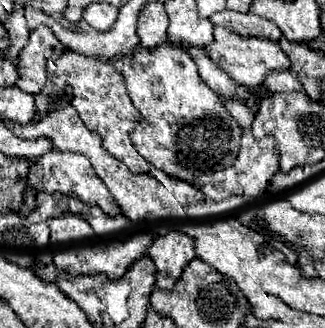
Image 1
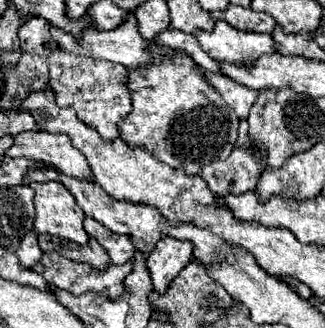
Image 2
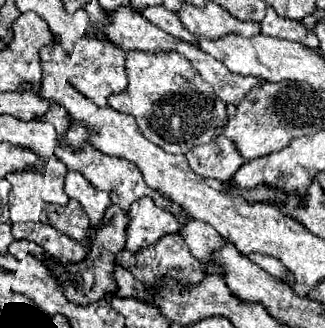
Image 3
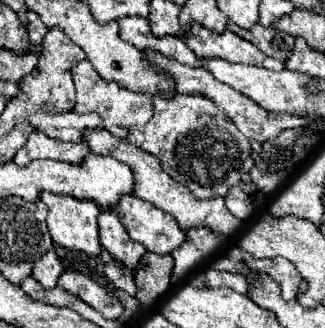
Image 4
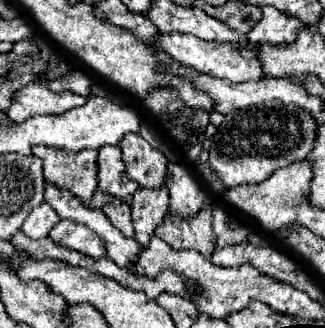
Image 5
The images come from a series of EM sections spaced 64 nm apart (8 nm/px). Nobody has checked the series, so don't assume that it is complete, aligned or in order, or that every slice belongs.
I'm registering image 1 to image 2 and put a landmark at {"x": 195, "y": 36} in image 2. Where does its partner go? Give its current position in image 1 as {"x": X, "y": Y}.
{"x": 193, "y": 42}

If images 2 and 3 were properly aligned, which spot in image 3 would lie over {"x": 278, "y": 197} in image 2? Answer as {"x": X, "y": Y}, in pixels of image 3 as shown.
{"x": 267, "y": 176}

